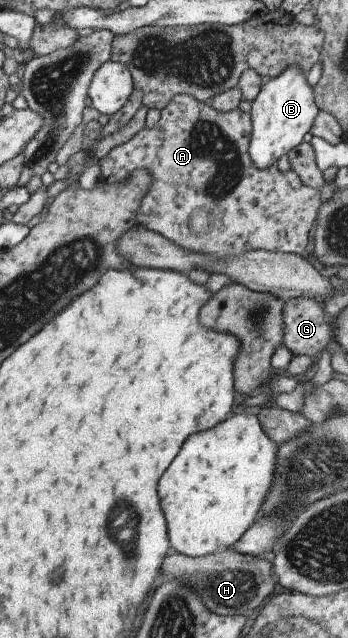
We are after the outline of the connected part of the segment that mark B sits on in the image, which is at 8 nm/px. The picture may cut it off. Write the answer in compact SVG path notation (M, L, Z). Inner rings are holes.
M287 64L281 70L281 73L260 86L249 111L251 136L248 155L257 169L261 170L266 170L272 164L276 165L277 157L288 153L302 141L319 110L315 104L313 87L306 81L300 67Z

